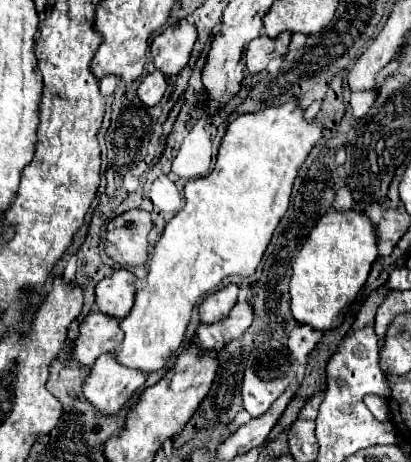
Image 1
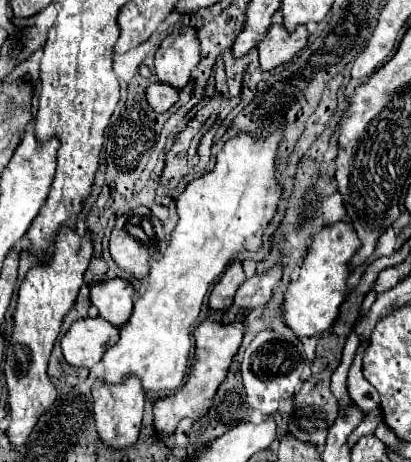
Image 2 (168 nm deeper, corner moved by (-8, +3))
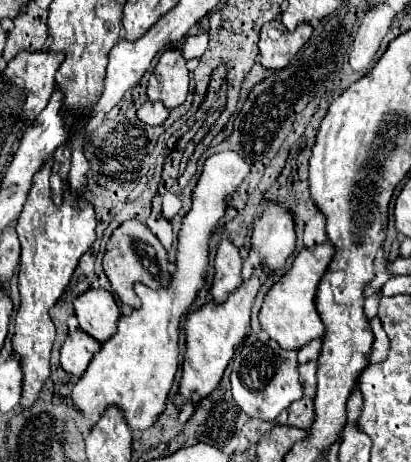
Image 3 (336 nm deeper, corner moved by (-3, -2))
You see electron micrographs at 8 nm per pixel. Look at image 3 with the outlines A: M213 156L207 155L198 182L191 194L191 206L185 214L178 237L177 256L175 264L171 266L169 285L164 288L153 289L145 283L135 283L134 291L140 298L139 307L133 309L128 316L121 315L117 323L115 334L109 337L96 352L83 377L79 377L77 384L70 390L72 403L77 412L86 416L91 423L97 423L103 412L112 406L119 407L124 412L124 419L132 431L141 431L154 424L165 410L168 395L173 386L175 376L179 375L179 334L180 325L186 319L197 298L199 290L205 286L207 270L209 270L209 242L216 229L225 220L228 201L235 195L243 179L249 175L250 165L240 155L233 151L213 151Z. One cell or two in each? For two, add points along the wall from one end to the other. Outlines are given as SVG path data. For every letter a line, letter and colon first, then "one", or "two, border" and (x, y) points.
A: one

